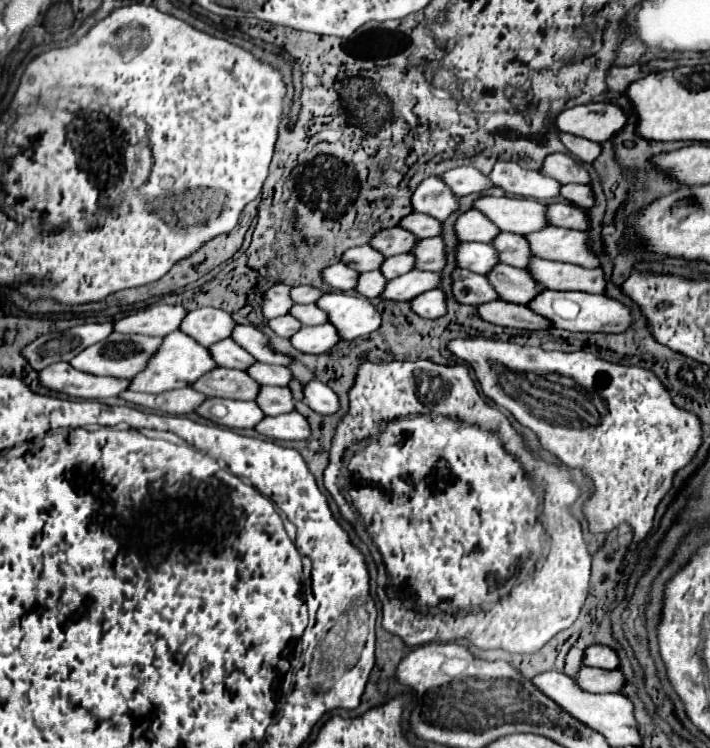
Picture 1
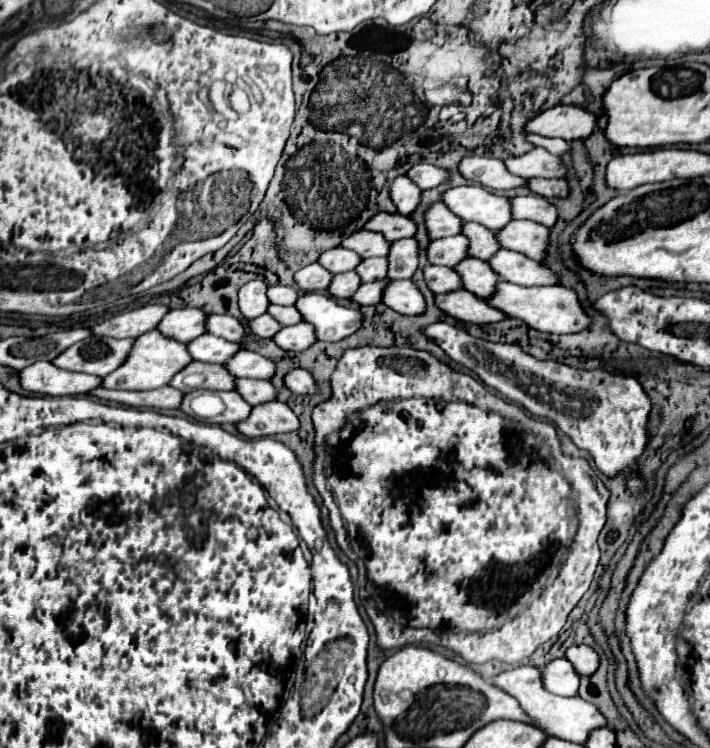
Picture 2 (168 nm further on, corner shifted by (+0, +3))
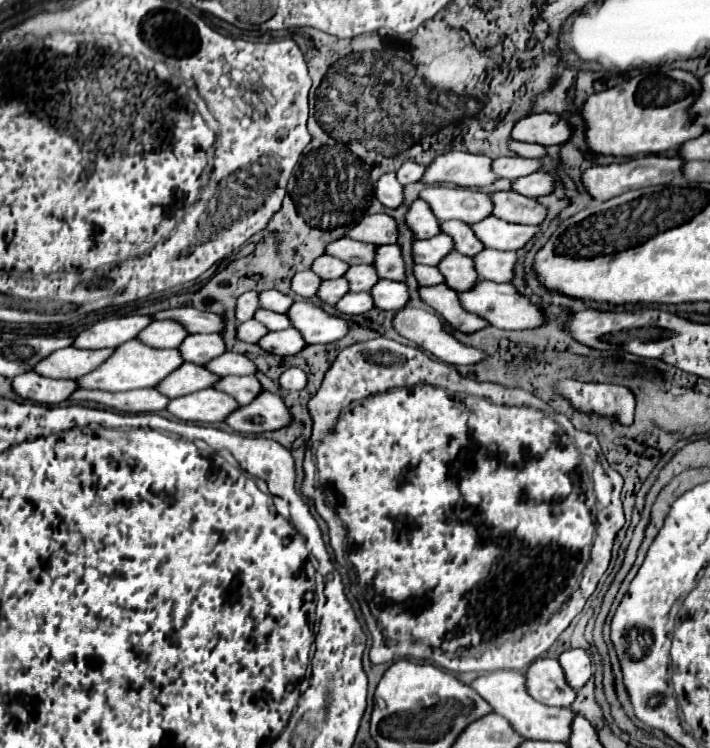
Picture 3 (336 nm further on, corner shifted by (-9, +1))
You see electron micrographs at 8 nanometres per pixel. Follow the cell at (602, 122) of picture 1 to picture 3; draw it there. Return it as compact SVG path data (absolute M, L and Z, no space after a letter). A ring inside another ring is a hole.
M530 114L522 118L514 130L512 138L520 142L534 142L542 146L552 144L566 144L574 136L574 128L568 120L564 120L558 114Z

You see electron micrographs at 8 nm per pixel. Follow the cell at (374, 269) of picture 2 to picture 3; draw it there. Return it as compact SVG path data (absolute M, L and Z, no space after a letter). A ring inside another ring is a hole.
M360 264L346 272L346 280L350 282L350 292L368 292L380 278L372 264Z

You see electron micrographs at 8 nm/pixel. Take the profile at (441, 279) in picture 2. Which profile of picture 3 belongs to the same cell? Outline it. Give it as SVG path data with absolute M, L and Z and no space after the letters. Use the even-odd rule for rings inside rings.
M414 266L414 276L418 280L420 286L436 286L440 282L444 282L444 276L440 276L440 270L436 270L434 266Z

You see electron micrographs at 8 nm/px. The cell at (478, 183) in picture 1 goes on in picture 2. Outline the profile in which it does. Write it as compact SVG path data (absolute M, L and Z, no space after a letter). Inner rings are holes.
M415 164L407 176L413 180L413 184L417 184L421 190L427 190L427 188L435 188L439 186L441 182L447 180L447 172L433 166L433 164Z

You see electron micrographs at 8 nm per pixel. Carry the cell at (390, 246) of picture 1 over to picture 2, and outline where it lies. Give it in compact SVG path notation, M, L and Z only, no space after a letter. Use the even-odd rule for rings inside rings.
M357 230L355 234L347 236L341 242L343 248L353 250L355 254L359 254L361 258L371 258L371 256L387 256L387 248L389 242L383 240L383 236L379 236L377 232L367 232L367 230Z

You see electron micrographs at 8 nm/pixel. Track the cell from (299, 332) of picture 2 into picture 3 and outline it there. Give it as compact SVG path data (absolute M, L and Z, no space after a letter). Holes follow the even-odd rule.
M288 328L288 330L282 330L282 332L270 332L258 344L264 350L268 350L272 354L278 354L278 356L298 354L306 346L304 336L296 328Z

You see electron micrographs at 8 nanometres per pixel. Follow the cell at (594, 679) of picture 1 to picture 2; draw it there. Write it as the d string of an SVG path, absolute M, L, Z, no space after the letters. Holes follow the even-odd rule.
M559 658L553 660L549 664L545 664L543 668L539 668L541 672L541 680L543 686L557 696L575 696L579 690L579 676L575 676L575 670L571 668L571 664L567 664L567 660Z

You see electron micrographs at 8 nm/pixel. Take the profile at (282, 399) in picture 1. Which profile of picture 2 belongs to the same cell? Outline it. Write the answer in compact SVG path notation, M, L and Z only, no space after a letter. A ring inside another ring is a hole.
M235 378L235 392L243 396L245 402L251 406L263 404L267 400L275 400L275 388L269 380L249 380L249 378Z

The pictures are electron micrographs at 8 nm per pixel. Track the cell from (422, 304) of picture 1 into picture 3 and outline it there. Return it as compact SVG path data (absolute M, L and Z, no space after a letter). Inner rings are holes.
M380 280L374 288L372 288L372 298L374 298L374 306L380 310L392 310L398 312L402 308L406 308L410 294L408 294L408 286L404 282L392 282L392 280Z

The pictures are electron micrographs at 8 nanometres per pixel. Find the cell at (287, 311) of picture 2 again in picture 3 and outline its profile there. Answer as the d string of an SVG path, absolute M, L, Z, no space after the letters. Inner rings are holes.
M260 308L260 310L254 314L254 318L256 318L258 322L262 322L268 330L286 330L286 328L292 326L288 314L280 314L280 312L264 310L264 308Z

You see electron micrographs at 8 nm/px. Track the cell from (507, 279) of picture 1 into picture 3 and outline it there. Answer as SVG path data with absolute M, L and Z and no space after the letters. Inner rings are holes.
M452 252L448 254L448 258L444 258L440 264L438 264L438 270L444 274L444 282L462 292L462 290L472 290L470 286L476 284L480 280L480 276L476 274L476 266L472 262L472 258L460 254L460 252Z

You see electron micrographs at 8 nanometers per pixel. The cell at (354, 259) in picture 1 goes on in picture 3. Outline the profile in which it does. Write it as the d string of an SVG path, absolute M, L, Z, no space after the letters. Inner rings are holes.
M322 254L314 260L312 270L322 278L322 280L330 280L330 278L340 278L348 272L348 262L340 262L340 258L332 258L328 254Z

